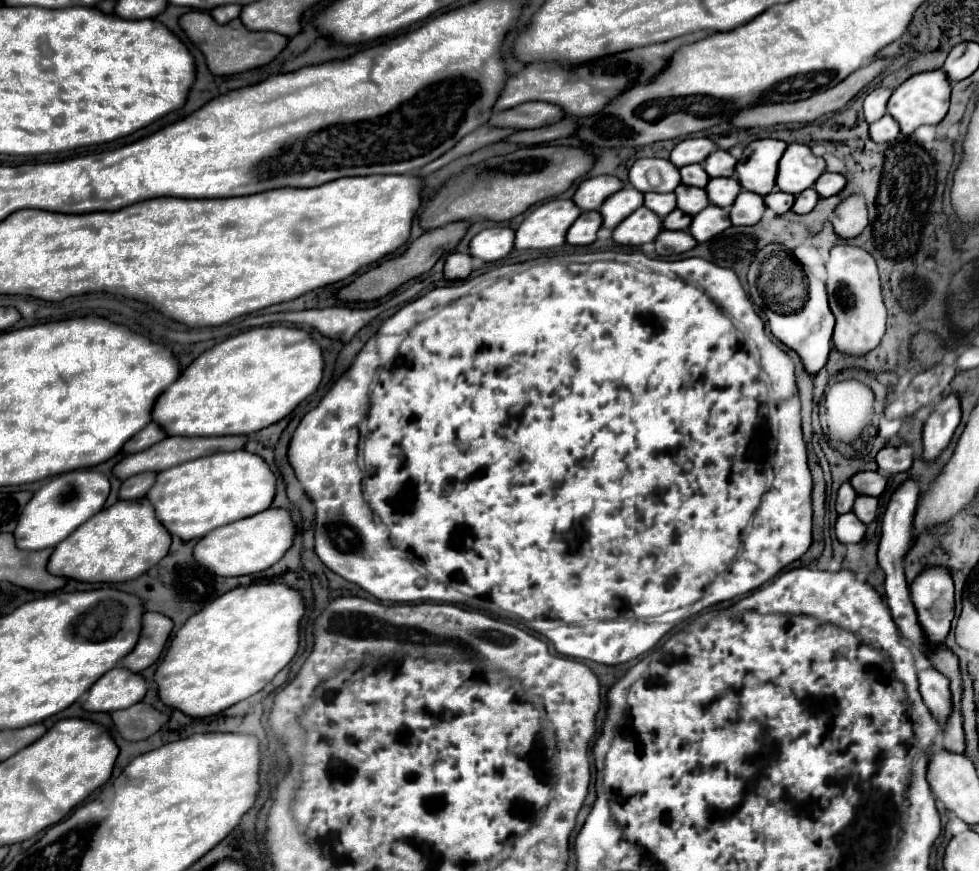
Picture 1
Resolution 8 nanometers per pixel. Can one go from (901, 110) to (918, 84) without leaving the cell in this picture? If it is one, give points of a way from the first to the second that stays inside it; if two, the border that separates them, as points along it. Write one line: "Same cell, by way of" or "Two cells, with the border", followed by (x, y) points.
Same cell, by way of (910, 97)

